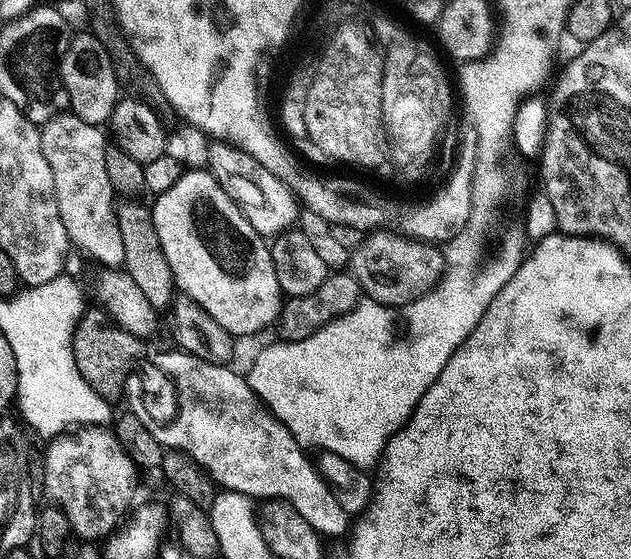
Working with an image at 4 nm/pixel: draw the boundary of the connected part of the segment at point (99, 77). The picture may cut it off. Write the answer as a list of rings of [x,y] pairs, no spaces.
[[[84,31],[70,39],[67,50],[61,56],[61,81],[69,95],[72,115],[83,118],[83,122],[88,124],[105,126],[119,99],[119,81],[103,42],[99,42],[92,31]]]

